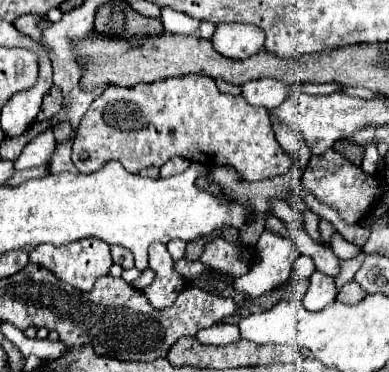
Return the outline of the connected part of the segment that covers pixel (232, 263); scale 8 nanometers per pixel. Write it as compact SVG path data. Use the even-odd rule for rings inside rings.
M216 237L214 241L206 243L200 263L206 267L220 271L224 275L230 275L232 279L238 279L240 275L246 275L250 271L250 263L242 253L242 247L238 243L230 243L224 237Z

